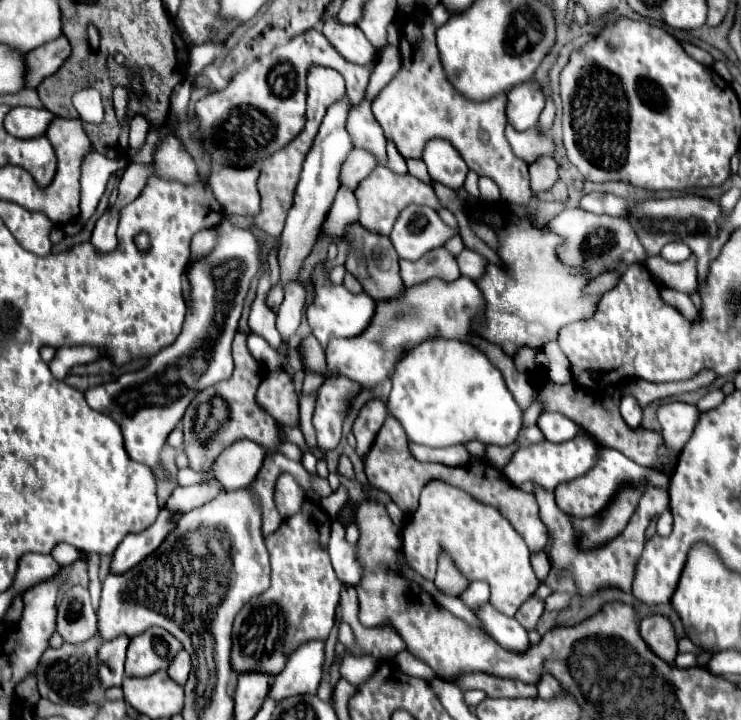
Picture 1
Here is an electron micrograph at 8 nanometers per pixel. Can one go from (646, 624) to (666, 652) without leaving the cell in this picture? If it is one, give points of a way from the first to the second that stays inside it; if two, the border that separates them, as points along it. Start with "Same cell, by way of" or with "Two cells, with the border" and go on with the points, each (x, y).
Same cell, by way of (646, 636)

